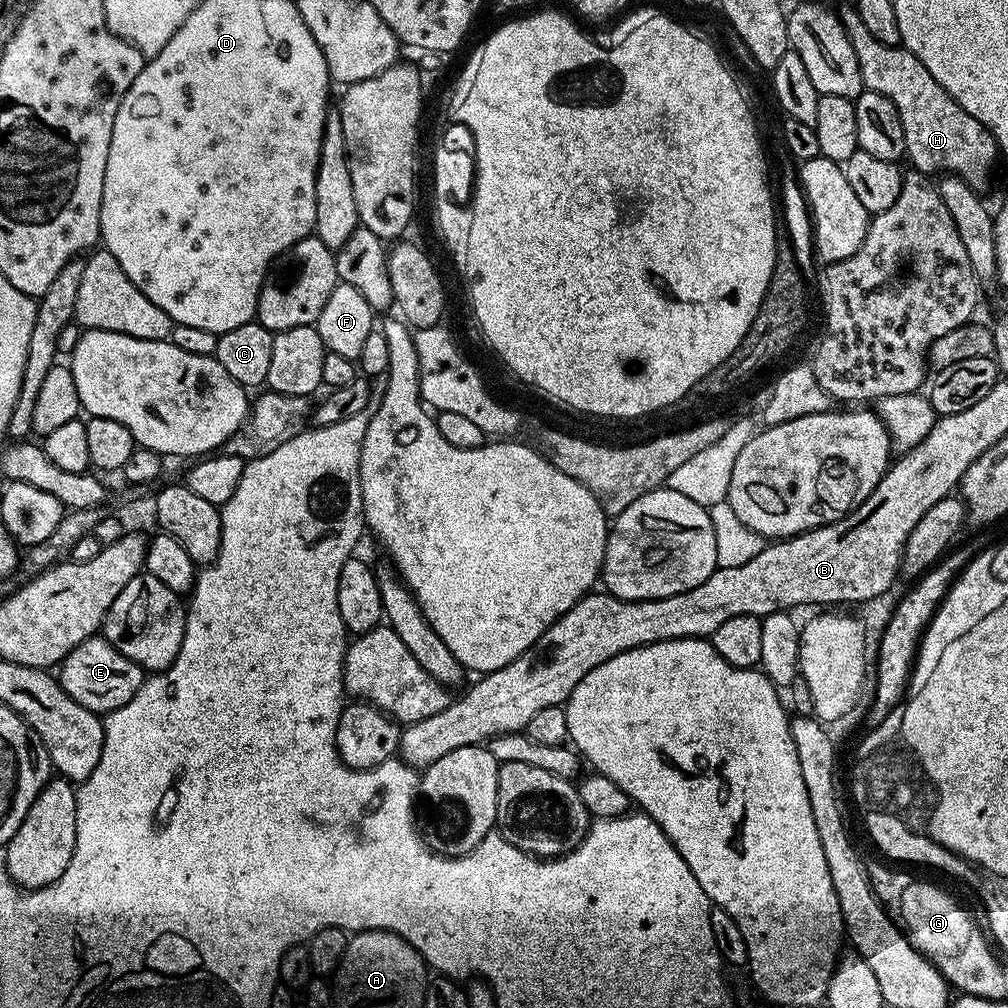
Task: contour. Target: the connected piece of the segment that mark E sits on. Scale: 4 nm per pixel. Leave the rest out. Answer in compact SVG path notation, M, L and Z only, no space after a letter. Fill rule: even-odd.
M95 634L82 641L65 657L58 670L58 679L64 692L70 694L80 706L104 716L124 706L138 692L144 684L146 672L103 636Z

